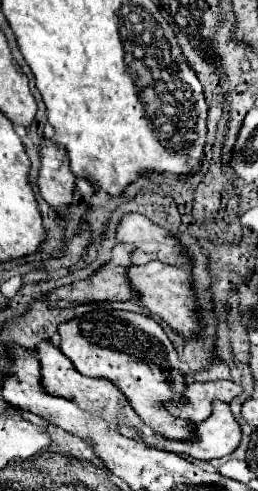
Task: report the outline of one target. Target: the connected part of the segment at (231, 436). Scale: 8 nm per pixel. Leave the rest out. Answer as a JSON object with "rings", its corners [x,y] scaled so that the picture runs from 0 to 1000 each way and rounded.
{"rings":[[[833,817],[826,841],[795,857],[756,866],[756,882],[764,894],[748,898],[655,898],[655,894],[624,894],[585,878],[554,878],[539,882],[539,890],[562,902],[570,898],[624,902],[647,919],[725,923],[756,935],[795,935],[795,939],[833,931],[872,931],[903,923],[934,902],[934,870],[911,857],[903,841],[888,837],[888,825],[857,817]]]}

